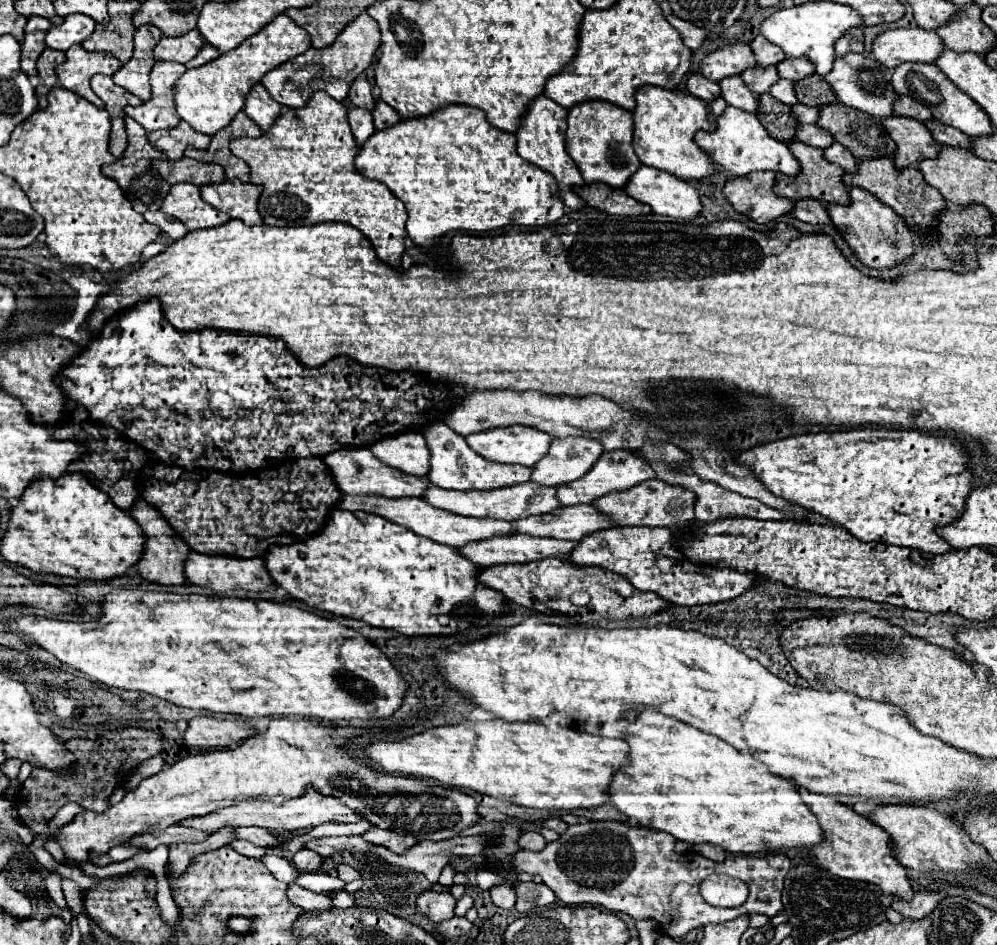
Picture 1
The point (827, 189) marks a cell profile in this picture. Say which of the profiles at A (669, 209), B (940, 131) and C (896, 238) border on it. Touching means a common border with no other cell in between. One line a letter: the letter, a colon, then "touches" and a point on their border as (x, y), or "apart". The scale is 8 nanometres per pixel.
A: apart
B: apart
C: touches (841, 204)

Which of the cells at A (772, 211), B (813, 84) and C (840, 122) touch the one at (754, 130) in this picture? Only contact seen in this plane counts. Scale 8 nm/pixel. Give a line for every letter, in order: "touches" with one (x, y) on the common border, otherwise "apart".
A: touches (755, 171)
B: apart
C: apart

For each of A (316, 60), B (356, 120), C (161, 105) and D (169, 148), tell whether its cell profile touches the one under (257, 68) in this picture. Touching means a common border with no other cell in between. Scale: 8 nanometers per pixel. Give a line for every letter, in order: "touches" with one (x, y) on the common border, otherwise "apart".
A: touches (284, 61)
B: apart
C: touches (172, 95)
D: touches (193, 128)

